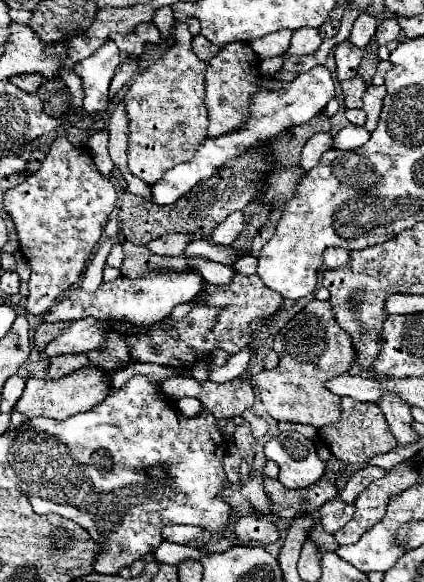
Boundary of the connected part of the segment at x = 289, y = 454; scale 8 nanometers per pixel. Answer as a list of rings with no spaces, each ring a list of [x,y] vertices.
[[[282,432],[264,446],[268,460],[280,466],[278,480],[290,488],[308,488],[324,474],[326,464],[318,458],[316,444],[298,432]]]

